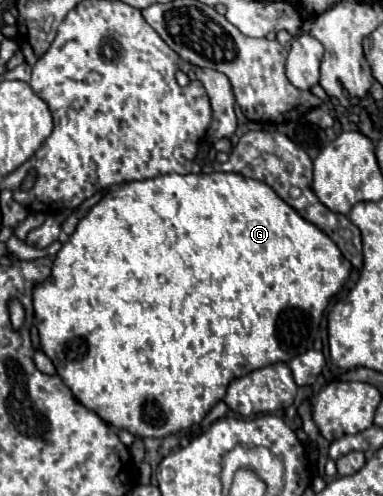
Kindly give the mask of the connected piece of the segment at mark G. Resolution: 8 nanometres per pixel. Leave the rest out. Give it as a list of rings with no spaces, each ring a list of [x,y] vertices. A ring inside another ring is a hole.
[[[168,173],[154,179],[128,181],[110,189],[104,199],[94,205],[76,231],[56,253],[50,277],[34,287],[34,317],[40,335],[40,349],[52,359],[58,375],[70,387],[74,397],[104,419],[114,429],[126,429],[140,437],[166,437],[200,423],[206,413],[224,399],[226,387],[232,379],[244,377],[268,363],[290,363],[294,357],[312,349],[320,321],[330,299],[342,289],[350,277],[352,265],[336,243],[328,239],[316,225],[308,223],[288,203],[284,203],[272,187],[238,173]]]

